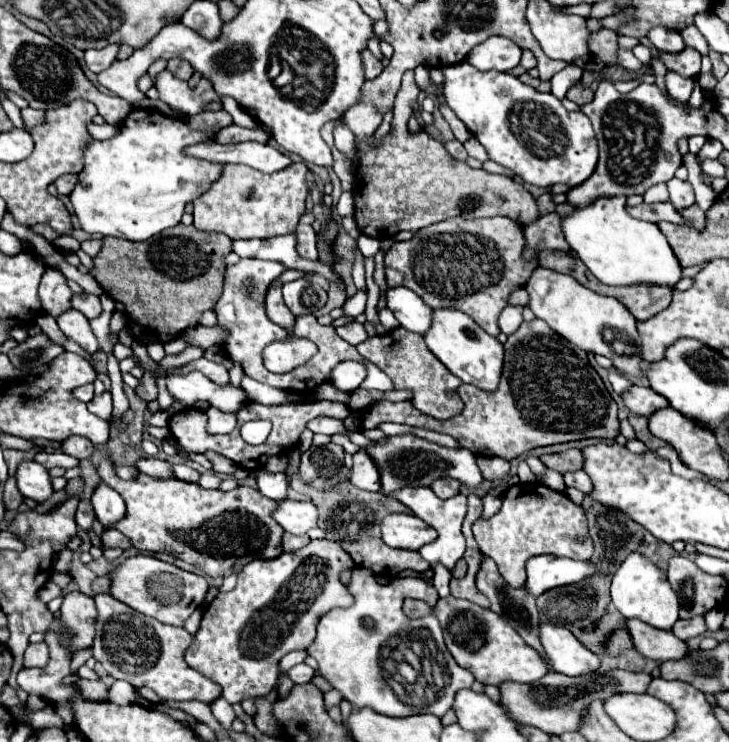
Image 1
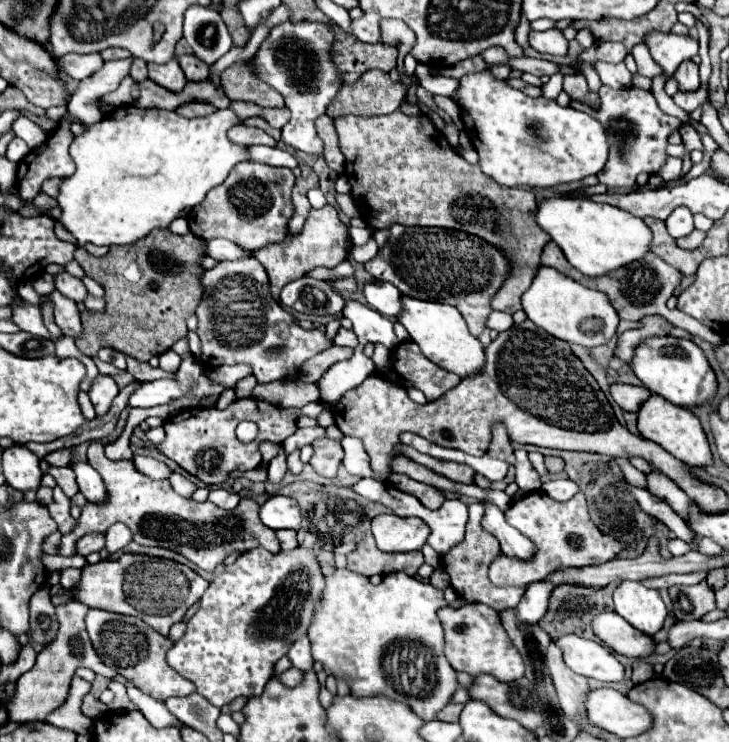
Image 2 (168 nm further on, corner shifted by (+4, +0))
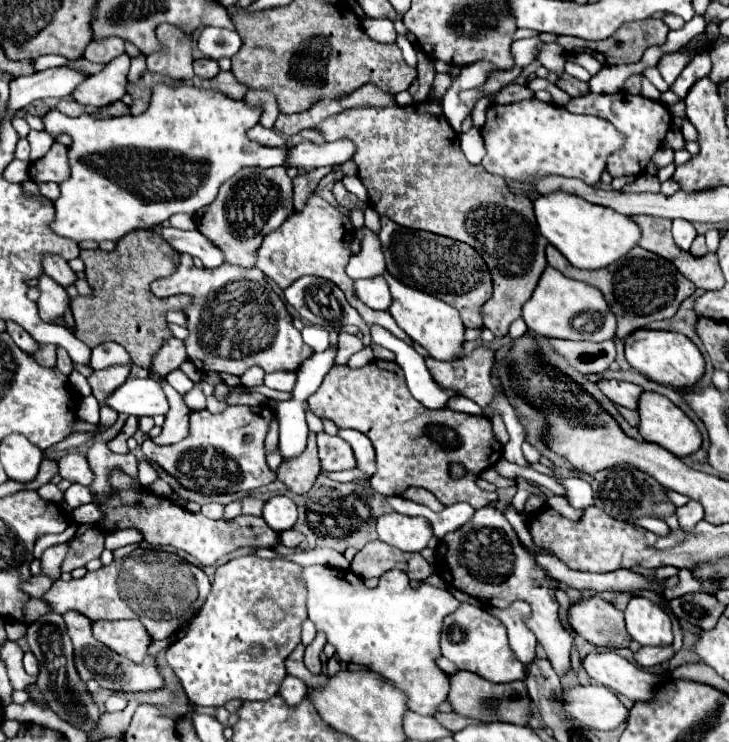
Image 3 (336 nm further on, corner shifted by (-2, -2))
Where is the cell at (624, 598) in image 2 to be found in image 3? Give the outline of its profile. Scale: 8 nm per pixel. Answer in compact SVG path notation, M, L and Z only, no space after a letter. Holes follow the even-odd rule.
M632 596L626 606L626 630L642 646L672 642L672 618L644 596Z

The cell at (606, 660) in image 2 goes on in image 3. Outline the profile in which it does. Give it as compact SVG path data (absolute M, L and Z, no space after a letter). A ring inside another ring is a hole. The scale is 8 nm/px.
M592 652L584 656L584 670L586 674L614 690L616 694L624 694L630 700L648 700L656 688L656 684L662 680L662 676L642 670L628 662L626 658L618 656L616 652Z

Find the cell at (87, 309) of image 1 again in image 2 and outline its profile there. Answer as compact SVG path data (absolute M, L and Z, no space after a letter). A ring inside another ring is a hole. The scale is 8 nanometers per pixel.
M60 272L54 276L54 284L56 284L56 290L60 290L66 298L74 300L74 302L82 302L86 298L86 288L82 284L82 280L74 278L72 274L68 272Z

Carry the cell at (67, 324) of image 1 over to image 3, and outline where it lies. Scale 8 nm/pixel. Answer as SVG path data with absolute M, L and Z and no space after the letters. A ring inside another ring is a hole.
M42 274L38 278L38 288L40 288L40 298L36 300L40 318L44 322L56 322L58 318L64 318L66 310L70 308L70 296L60 284L56 284L52 278Z

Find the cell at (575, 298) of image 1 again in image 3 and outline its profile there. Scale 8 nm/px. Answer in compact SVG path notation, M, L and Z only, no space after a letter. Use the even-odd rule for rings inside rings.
M552 266L542 272L532 298L522 308L522 318L528 324L528 330L536 336L590 342L604 342L616 336L616 316L606 304L602 292L590 284L566 278Z

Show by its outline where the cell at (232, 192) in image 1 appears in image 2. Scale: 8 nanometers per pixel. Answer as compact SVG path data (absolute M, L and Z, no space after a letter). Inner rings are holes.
M242 162L236 164L228 178L212 188L204 202L192 208L190 230L198 238L226 238L246 252L256 252L258 248L280 242L286 238L288 220L292 218L292 186L294 174L290 168L272 168L260 162Z

